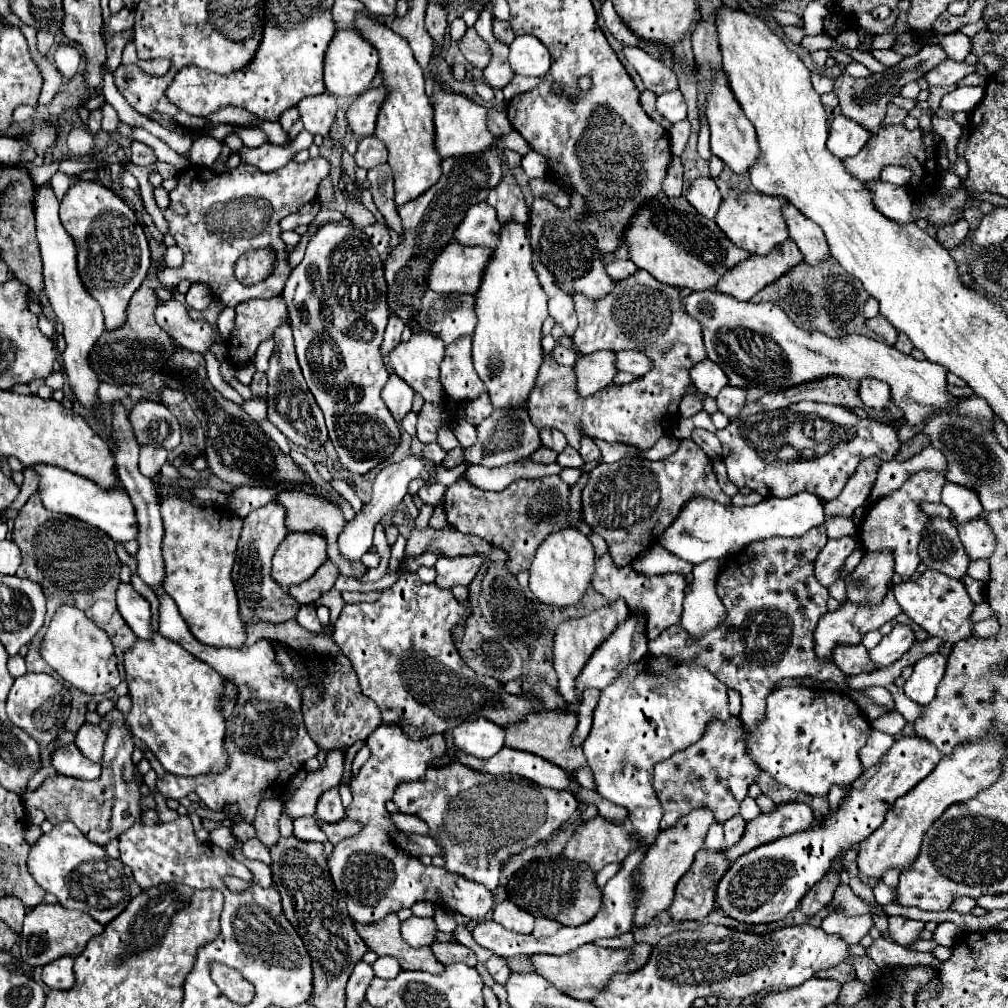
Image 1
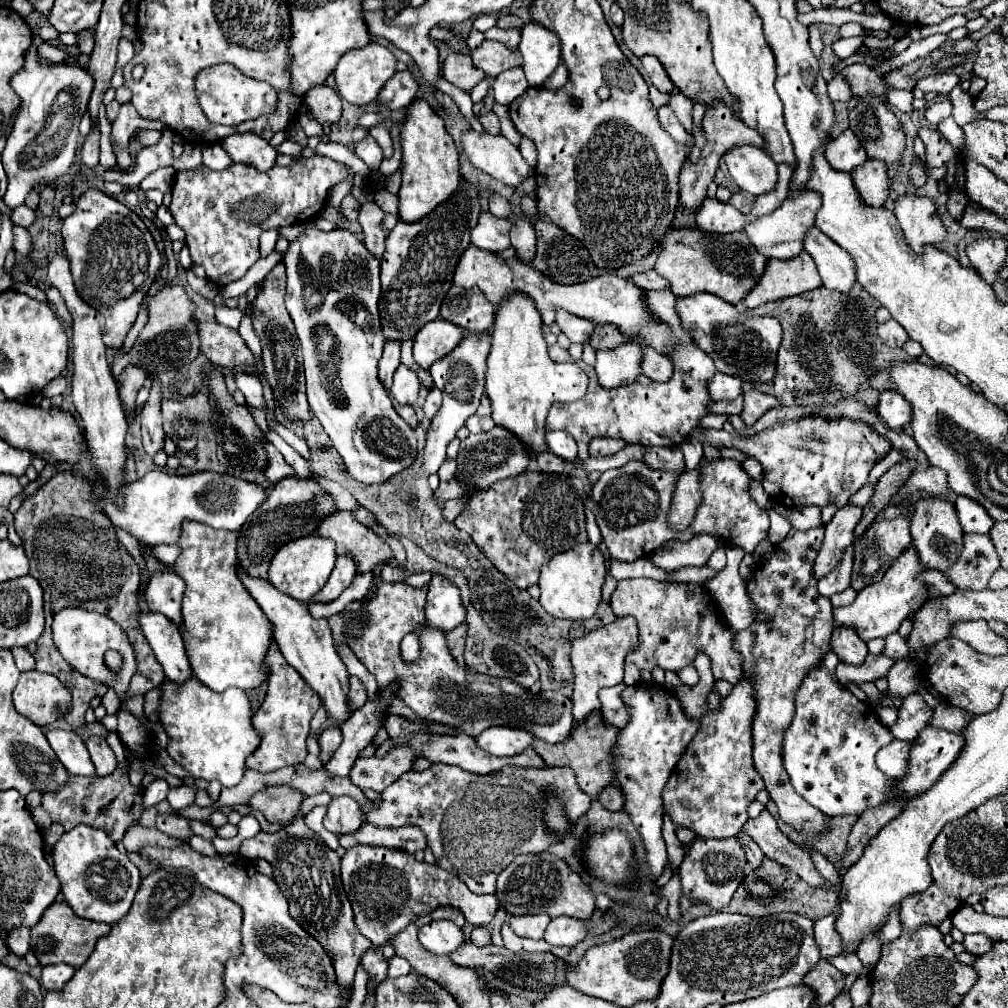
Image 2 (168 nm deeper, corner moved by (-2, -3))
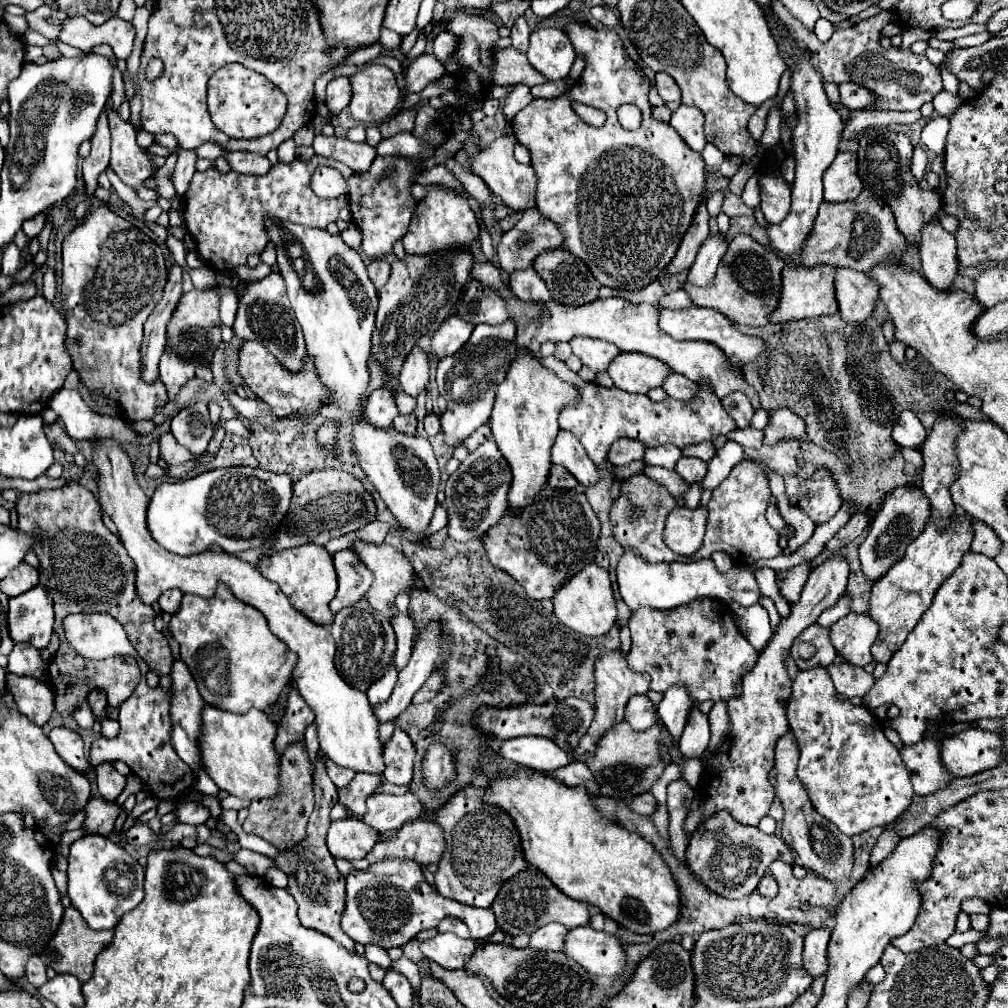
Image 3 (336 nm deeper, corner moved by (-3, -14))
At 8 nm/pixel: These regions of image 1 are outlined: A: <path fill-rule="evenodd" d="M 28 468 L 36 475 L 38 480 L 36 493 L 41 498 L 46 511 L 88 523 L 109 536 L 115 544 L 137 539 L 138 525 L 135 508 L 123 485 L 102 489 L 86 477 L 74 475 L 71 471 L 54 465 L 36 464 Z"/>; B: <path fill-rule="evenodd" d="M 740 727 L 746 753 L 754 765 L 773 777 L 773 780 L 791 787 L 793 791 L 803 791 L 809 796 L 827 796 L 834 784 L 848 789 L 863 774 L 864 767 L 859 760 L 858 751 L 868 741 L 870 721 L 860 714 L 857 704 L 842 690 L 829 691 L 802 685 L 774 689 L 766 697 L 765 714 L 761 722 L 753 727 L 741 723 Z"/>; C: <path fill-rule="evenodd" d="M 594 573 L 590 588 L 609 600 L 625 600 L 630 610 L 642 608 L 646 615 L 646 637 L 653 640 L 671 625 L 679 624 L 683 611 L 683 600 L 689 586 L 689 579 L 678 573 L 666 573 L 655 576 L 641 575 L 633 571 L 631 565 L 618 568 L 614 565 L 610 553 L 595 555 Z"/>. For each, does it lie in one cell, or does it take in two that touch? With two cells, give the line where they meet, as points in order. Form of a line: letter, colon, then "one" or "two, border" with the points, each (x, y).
A: one
B: one
C: one

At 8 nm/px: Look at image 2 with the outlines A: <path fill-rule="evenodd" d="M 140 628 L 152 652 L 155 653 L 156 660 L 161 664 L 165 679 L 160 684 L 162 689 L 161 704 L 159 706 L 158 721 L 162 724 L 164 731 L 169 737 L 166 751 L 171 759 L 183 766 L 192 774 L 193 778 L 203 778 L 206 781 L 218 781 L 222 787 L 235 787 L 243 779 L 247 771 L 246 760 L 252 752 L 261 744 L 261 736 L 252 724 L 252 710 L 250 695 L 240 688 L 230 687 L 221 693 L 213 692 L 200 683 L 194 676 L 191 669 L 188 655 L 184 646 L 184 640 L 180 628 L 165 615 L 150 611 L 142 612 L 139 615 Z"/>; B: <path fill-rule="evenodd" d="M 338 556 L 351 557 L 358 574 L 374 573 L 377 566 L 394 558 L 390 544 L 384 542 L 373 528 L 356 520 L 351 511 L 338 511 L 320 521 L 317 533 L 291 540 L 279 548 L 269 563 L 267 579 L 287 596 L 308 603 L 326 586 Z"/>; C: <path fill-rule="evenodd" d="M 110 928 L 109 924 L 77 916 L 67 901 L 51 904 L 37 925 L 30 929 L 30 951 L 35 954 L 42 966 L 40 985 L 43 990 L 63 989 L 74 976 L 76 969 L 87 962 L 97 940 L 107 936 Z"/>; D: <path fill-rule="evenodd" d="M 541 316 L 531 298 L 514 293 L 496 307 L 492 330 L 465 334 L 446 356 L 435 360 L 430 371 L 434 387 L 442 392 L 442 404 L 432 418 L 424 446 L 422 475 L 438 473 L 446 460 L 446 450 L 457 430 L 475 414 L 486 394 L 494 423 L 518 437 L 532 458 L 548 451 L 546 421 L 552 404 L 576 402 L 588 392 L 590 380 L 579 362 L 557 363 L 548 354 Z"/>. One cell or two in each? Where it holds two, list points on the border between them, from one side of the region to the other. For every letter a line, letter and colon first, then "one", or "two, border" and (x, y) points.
A: two, border (193, 675), (180, 683), (175, 683), (169, 679), (166, 680)
B: two, border (315, 533), (329, 538), (335, 544), (337, 556)
C: two, border (42, 966), (63, 962), (75, 969)
D: two, border (490, 331), (491, 344), (487, 352), (487, 367), (483, 391), (485, 393)

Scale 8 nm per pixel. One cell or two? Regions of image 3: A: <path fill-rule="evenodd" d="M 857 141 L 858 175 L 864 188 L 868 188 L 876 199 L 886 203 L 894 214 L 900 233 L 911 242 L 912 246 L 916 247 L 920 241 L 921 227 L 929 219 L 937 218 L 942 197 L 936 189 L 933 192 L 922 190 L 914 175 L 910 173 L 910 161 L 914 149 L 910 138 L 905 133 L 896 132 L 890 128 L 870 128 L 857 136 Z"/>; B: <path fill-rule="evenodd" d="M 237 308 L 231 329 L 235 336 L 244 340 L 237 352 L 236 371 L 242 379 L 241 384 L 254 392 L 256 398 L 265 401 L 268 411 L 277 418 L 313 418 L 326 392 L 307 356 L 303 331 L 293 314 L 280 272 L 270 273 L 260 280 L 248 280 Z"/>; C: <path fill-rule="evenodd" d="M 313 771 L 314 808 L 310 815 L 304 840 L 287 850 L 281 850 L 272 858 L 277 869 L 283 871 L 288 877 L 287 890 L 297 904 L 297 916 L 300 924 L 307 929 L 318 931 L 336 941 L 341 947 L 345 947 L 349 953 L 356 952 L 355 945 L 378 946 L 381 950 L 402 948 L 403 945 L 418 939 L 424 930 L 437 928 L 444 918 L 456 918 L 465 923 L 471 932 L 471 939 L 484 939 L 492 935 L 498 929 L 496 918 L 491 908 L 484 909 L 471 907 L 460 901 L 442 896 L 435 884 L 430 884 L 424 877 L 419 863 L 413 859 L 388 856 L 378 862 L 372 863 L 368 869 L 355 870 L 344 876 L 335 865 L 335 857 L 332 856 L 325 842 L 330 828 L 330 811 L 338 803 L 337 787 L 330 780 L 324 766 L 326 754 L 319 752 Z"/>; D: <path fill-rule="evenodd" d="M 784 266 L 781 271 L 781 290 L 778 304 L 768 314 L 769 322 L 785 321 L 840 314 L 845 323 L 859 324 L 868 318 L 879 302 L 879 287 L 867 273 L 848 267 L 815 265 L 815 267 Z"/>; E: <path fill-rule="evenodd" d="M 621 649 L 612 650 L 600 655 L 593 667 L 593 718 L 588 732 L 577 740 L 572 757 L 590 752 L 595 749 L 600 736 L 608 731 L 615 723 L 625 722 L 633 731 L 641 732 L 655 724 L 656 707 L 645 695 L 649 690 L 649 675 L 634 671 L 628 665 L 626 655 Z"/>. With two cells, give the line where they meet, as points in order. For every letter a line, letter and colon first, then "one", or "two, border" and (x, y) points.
A: one
B: two, border (244, 340), (258, 341), (282, 366), (293, 373), (297, 373), (302, 368), (306, 355)
C: two, border (345, 876), (345, 899), (343, 912), (340, 917), (340, 926), (355, 943)
D: two, border (835, 266), (832, 285), (839, 313)
E: two, border (644, 694), (633, 694), (626, 701), (623, 709), (623, 721)

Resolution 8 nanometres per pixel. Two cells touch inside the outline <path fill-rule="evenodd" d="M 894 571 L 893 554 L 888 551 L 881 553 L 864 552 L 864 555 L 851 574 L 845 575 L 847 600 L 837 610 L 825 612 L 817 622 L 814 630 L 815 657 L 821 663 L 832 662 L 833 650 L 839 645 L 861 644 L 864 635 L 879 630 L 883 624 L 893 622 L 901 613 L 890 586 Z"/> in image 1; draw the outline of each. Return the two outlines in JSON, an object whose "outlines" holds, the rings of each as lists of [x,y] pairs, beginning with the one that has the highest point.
{"outlines":[[[[864,552],[857,568],[845,575],[847,601],[864,606],[881,604],[892,586],[893,574],[896,572],[892,553]]],[[[892,590],[887,592],[881,604],[874,606],[856,605],[849,603],[847,600],[844,601],[837,610],[825,612],[817,622],[813,635],[815,657],[821,663],[832,662],[833,650],[837,646],[861,644],[867,632],[879,630],[883,624],[893,622],[899,613],[901,613],[901,608],[897,604]]]]}

